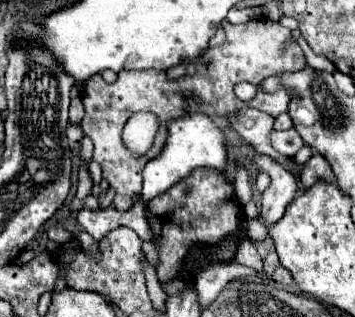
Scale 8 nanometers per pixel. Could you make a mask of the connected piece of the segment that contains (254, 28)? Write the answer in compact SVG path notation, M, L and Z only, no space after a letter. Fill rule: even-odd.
M256 18L254 22L236 24L236 26L226 22L226 42L222 46L208 48L200 58L196 58L194 62L196 72L192 76L168 80L164 70L122 70L118 72L118 80L114 84L106 84L100 74L90 78L84 84L84 92L82 92L86 114L80 126L84 134L92 138L94 142L92 160L102 166L102 178L108 180L110 188L116 190L112 206L118 212L126 212L132 208L134 204L132 198L142 192L142 170L146 162L150 162L164 150L166 138L168 138L168 122L186 116L188 98L196 96L200 102L210 104L216 116L220 116L226 122L230 120L234 112L244 110L244 108L256 108L276 118L288 110L290 94L286 90L278 90L274 94L266 94L258 90L250 102L242 102L234 94L234 84L238 82L260 84L264 78L272 74L300 70L304 68L304 64L306 64L304 52L294 40L290 28L270 18ZM134 112L154 112L160 118L160 132L156 136L152 152L148 152L146 156L138 156L138 158L130 154L124 144L120 144L122 126Z

